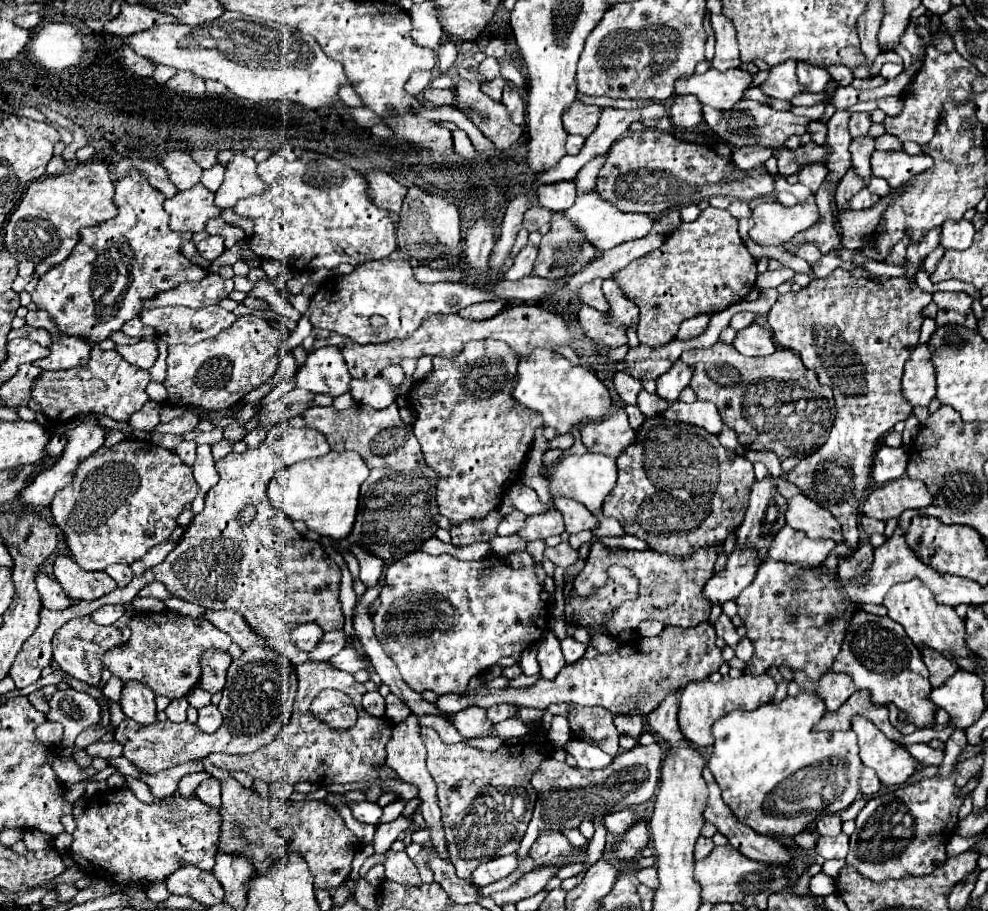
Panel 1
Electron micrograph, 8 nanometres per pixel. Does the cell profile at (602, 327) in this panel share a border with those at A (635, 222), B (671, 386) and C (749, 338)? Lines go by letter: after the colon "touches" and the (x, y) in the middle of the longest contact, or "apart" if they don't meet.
A: apart
B: apart
C: apart

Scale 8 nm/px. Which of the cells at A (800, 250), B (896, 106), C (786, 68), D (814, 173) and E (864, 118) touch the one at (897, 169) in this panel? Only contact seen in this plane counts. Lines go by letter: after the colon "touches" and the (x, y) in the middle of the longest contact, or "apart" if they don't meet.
A: apart
B: apart
C: apart
D: apart
E: apart

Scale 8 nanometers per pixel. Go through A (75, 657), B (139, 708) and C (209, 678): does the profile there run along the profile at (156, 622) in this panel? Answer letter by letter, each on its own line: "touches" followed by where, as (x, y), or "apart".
A: touches (118, 646)
B: touches (142, 683)
C: touches (201, 661)

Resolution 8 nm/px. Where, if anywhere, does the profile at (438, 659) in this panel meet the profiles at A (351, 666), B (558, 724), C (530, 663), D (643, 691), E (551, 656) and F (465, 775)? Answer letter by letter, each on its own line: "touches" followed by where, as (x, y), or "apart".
A: apart
B: apart
C: touches (524, 649)
D: touches (454, 692)
E: touches (541, 636)
F: apart

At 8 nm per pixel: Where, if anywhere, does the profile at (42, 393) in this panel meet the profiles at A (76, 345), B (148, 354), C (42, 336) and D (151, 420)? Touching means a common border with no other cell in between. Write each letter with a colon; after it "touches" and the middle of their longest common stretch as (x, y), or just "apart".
A: touches (71, 367)
B: touches (129, 361)
C: apart
D: touches (138, 409)

